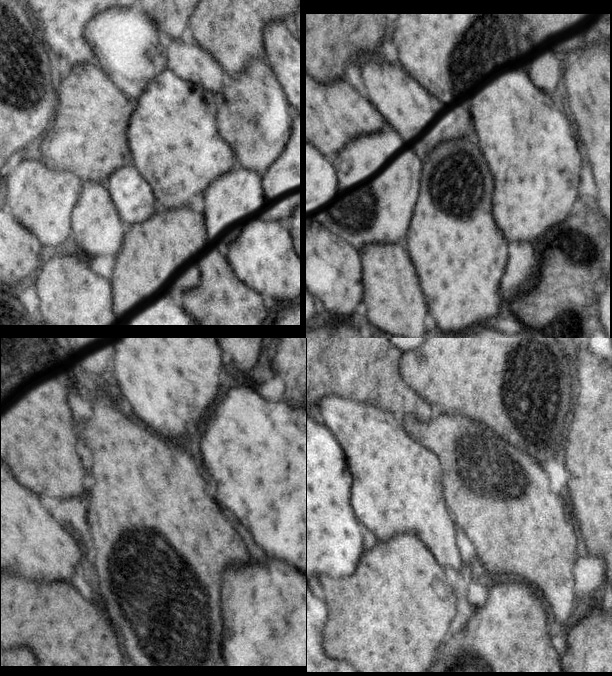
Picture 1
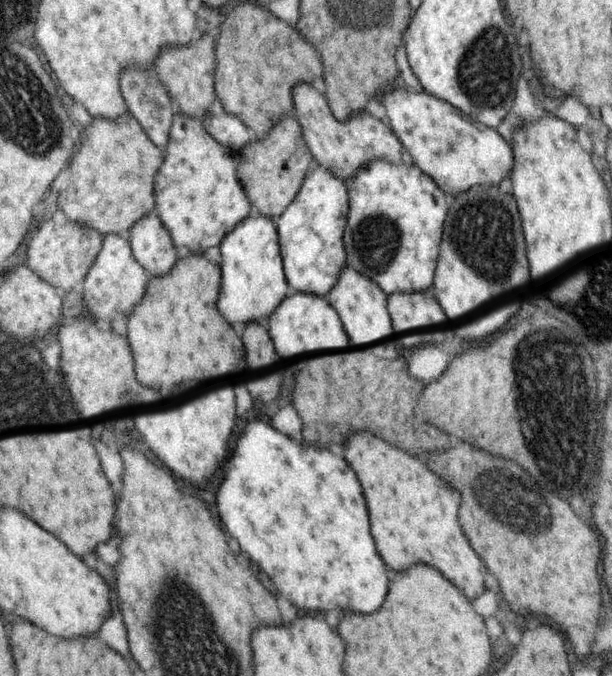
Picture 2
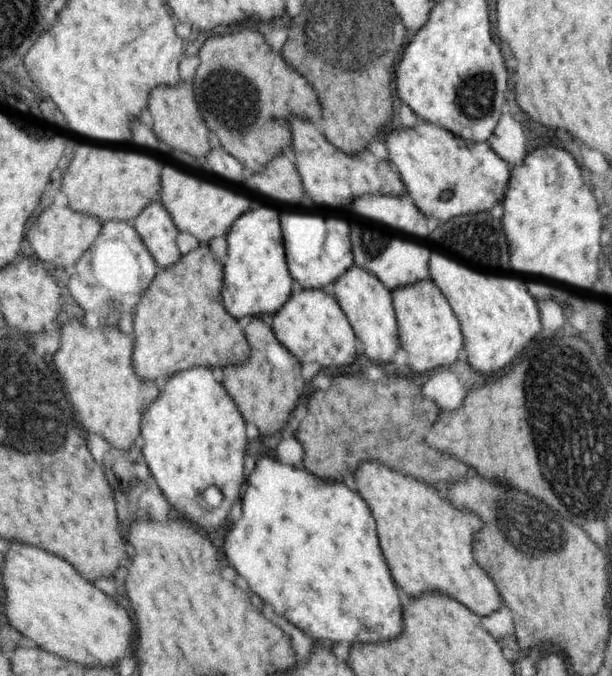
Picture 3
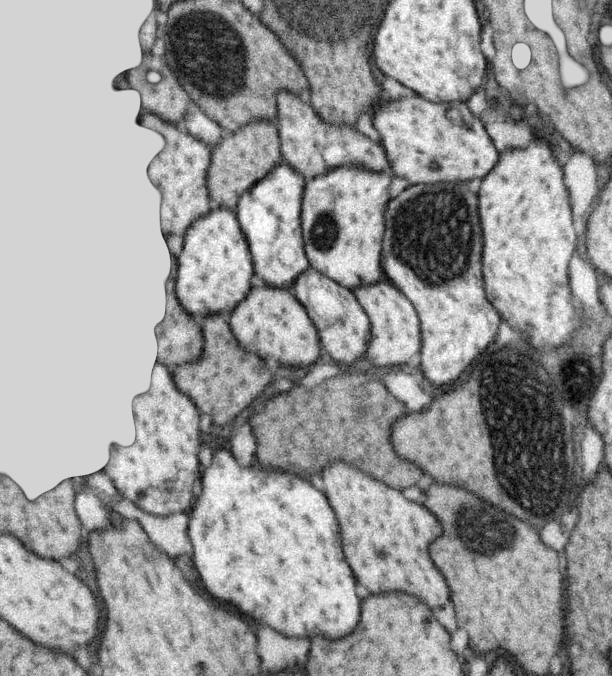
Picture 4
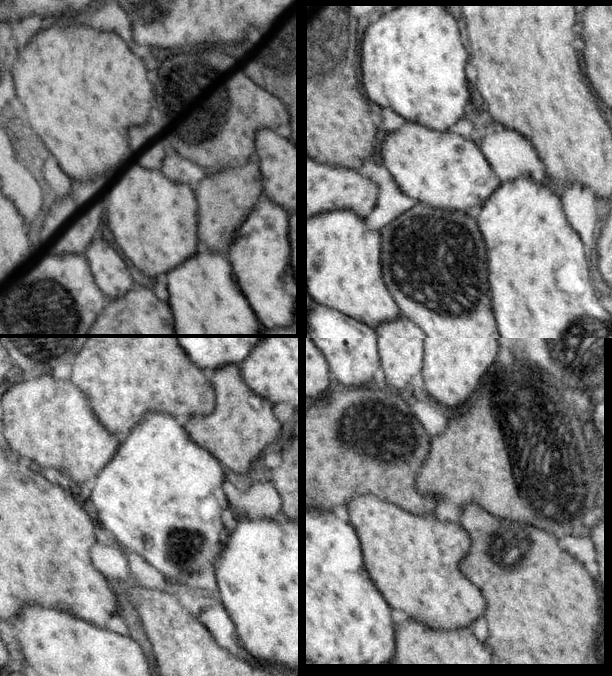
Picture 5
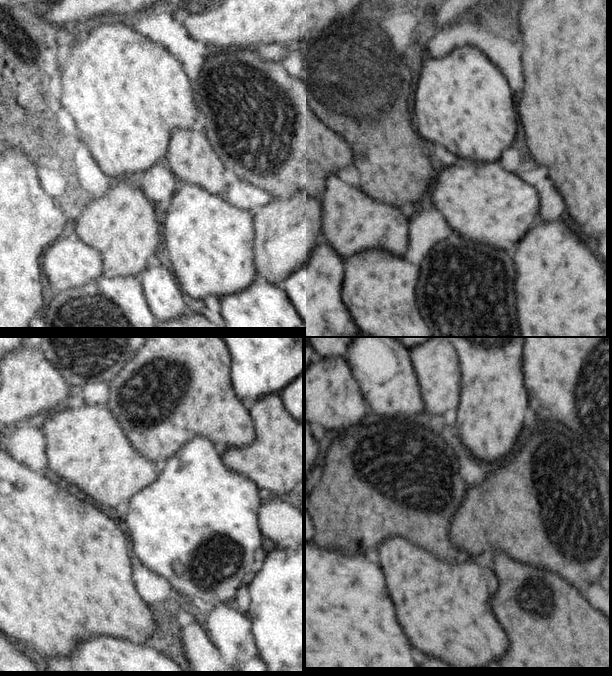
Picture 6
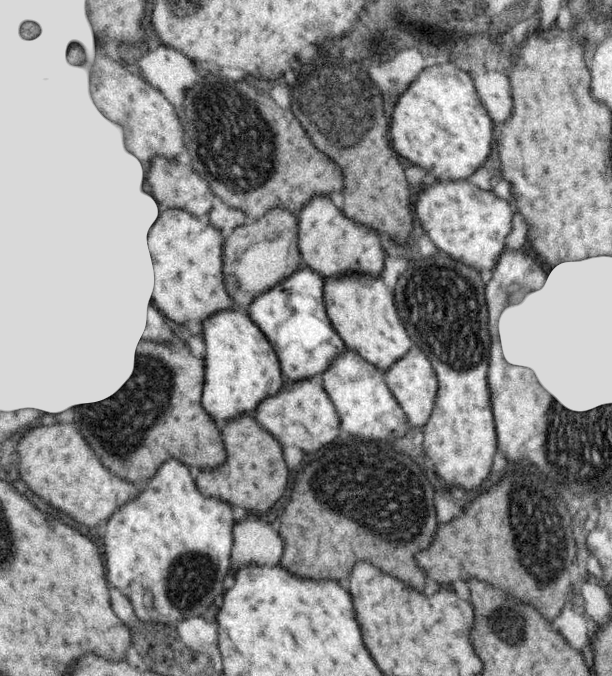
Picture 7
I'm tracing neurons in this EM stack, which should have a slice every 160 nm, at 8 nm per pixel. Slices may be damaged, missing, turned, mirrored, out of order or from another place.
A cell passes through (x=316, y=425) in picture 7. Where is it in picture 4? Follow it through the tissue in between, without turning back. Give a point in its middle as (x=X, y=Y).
(x=264, y=310)

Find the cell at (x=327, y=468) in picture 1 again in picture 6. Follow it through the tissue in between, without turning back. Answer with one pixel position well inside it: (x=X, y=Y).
(x=325, y=623)

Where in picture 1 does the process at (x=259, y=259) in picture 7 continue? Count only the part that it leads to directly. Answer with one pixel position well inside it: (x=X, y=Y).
(x=256, y=115)

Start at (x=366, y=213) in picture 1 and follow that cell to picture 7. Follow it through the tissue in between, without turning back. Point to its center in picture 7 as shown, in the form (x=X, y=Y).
(x=360, y=306)

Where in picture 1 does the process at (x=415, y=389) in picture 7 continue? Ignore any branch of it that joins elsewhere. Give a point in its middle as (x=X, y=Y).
(x=394, y=304)

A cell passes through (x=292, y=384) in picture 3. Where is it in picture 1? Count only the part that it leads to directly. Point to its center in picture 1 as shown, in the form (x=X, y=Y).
(x=233, y=311)

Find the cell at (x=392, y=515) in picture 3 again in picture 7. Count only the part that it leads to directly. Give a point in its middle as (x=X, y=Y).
(x=423, y=641)

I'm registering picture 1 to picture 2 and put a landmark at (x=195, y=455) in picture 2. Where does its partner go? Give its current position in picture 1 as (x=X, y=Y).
(x=176, y=440)

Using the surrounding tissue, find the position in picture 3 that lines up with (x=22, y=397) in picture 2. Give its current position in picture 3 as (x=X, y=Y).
(x=21, y=371)

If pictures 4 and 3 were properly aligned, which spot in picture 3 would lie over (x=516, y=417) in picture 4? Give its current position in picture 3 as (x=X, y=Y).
(x=565, y=428)

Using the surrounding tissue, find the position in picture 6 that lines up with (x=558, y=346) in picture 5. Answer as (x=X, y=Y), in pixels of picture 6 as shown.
(x=589, y=374)

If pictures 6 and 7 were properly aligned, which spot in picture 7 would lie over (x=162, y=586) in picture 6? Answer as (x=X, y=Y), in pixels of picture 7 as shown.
(x=130, y=584)

